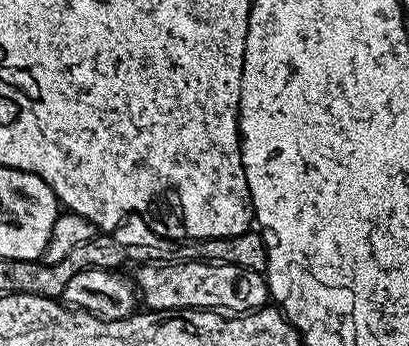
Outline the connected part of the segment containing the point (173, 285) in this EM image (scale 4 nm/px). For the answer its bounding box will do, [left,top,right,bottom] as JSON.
[133,261,270,315]

